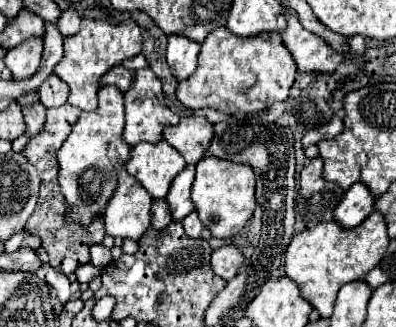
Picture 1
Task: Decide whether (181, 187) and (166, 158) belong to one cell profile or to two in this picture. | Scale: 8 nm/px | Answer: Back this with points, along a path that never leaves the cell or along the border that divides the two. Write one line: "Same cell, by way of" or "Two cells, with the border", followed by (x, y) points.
Two cells, with the border (165, 198), (167, 196), (167, 193), (169, 192), (169, 189), (171, 188), (171, 183), (173, 182), (173, 179), (175, 179), (175, 177), (188, 164)

